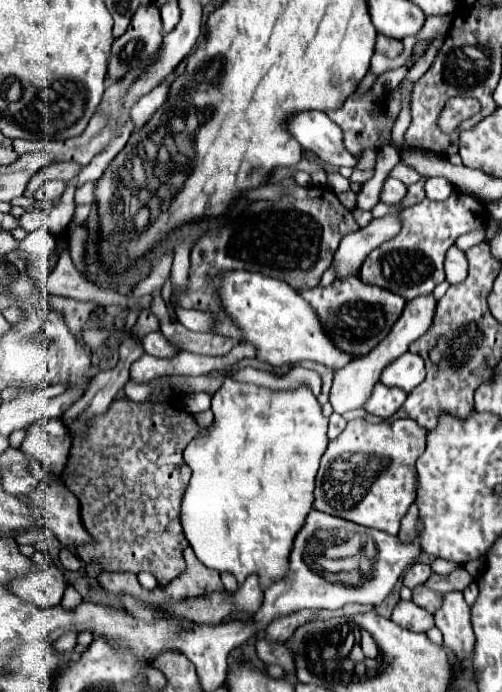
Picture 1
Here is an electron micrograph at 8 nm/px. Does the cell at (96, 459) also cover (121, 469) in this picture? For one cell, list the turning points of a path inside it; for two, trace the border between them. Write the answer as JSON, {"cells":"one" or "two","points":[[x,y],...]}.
{"cells":"one","points":[[107,468]]}

